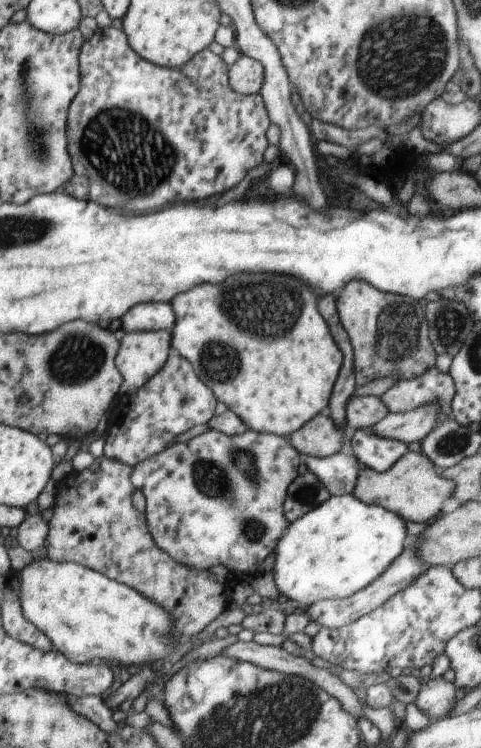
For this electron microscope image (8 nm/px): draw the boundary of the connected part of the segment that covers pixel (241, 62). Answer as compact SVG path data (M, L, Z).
M240 54L228 71L229 85L234 92L243 95L256 94L264 80L264 67L261 62Z

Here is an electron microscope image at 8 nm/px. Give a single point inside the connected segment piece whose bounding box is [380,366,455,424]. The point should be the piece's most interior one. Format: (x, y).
(434, 386)

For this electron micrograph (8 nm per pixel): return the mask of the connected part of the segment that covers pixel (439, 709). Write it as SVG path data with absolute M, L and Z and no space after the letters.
M434 678L422 684L416 698L416 707L430 720L438 720L453 709L456 702L456 688L444 678Z

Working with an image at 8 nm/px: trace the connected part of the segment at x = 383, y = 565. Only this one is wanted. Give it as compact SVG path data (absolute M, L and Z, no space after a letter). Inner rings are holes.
M351 494L332 495L320 506L289 523L275 547L274 582L280 595L310 606L319 601L342 599L369 586L405 550L409 539L405 521L379 505L362 503Z

